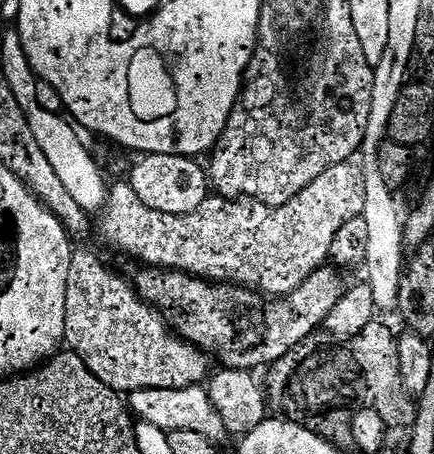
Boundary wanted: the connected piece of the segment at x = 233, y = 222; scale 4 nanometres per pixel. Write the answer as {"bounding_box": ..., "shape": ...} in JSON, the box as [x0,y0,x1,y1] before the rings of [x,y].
{"bounding_box":[101,161,365,297],"shape":[[[348,161],[333,165],[333,169],[325,169],[325,173],[317,177],[317,181],[305,186],[288,204],[280,207],[270,207],[259,200],[246,197],[224,197],[215,193],[204,203],[197,205],[193,213],[157,213],[157,209],[149,209],[136,199],[130,182],[123,181],[108,190],[101,218],[104,237],[113,246],[144,259],[144,264],[187,272],[216,283],[236,284],[252,292],[264,291],[267,297],[282,297],[293,293],[293,289],[297,289],[318,267],[330,260],[337,229],[341,229],[345,221],[353,221],[362,216],[365,197],[363,168],[358,162]]]}

